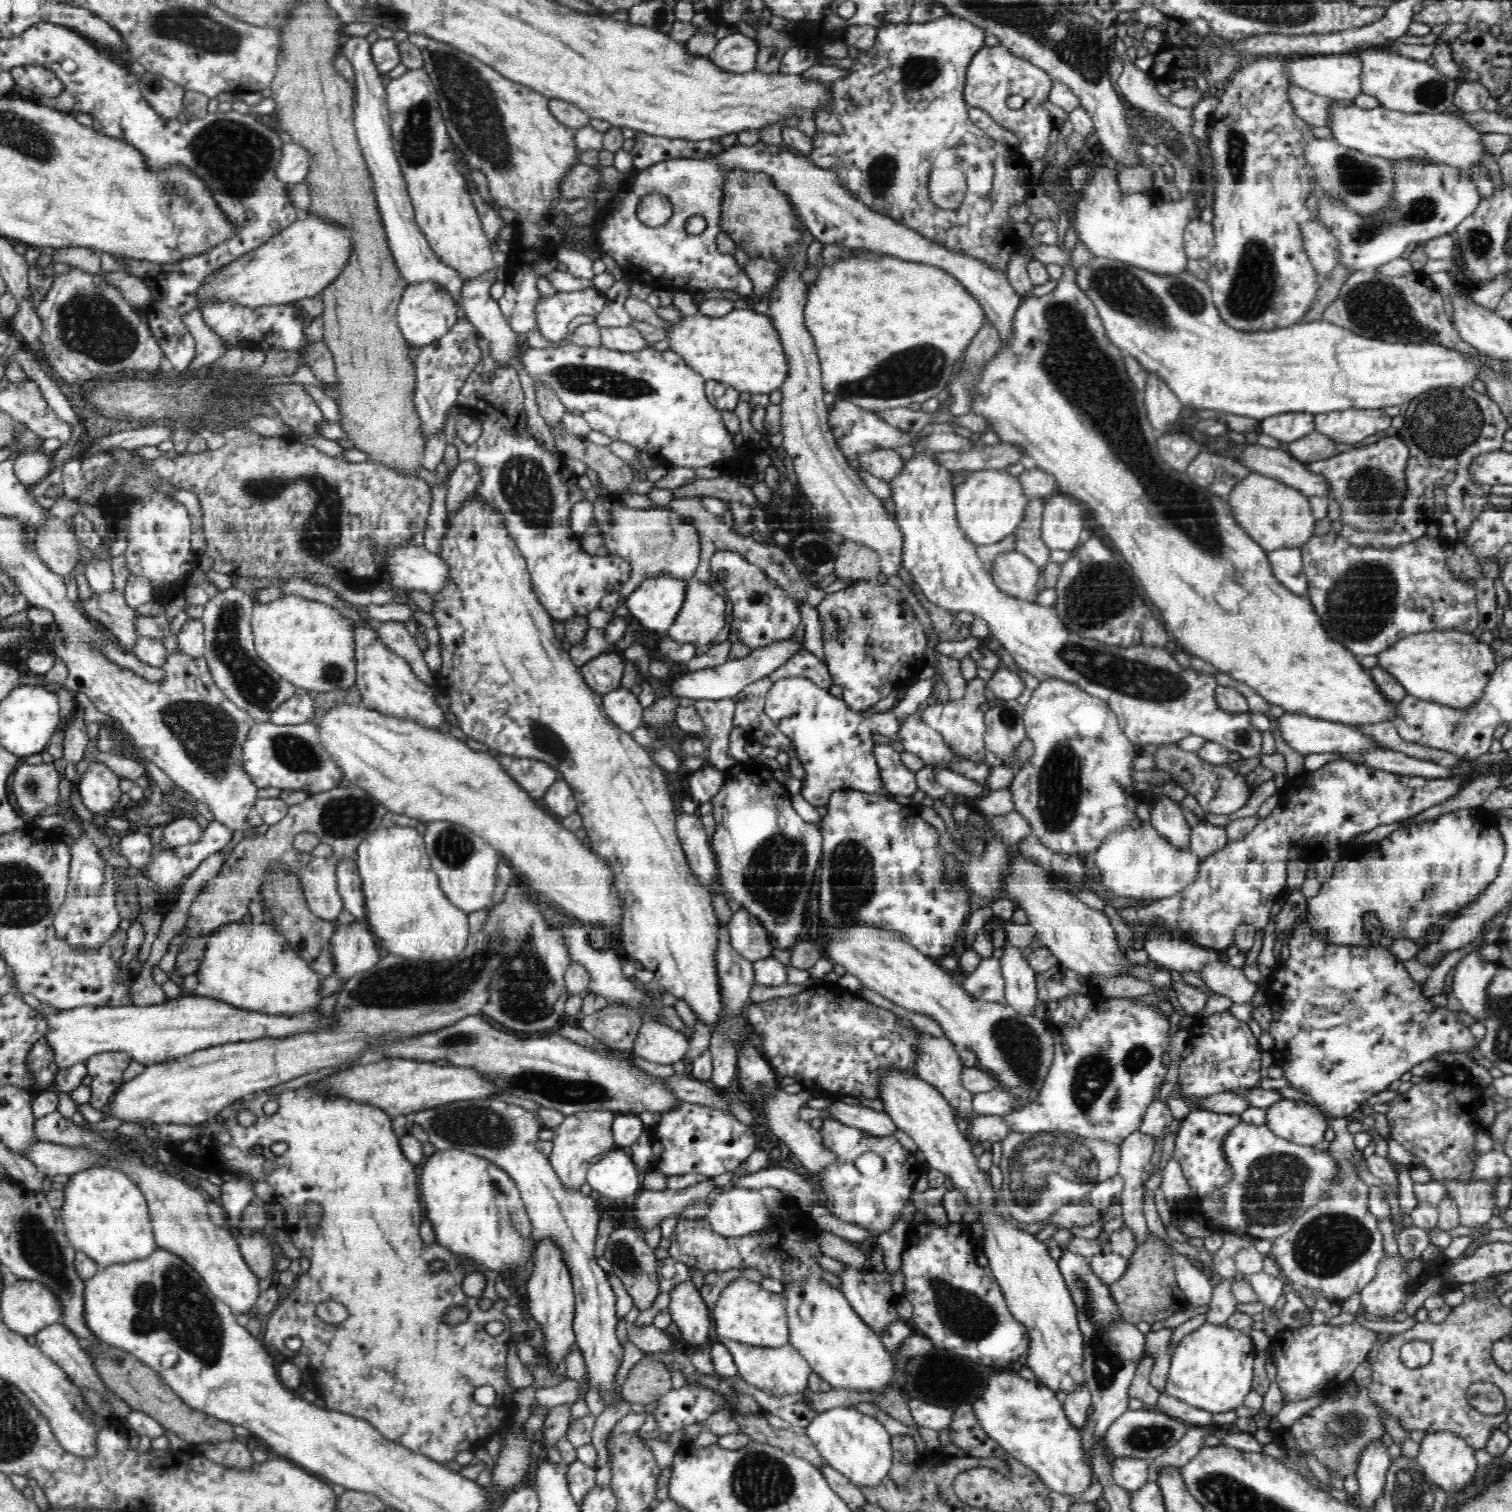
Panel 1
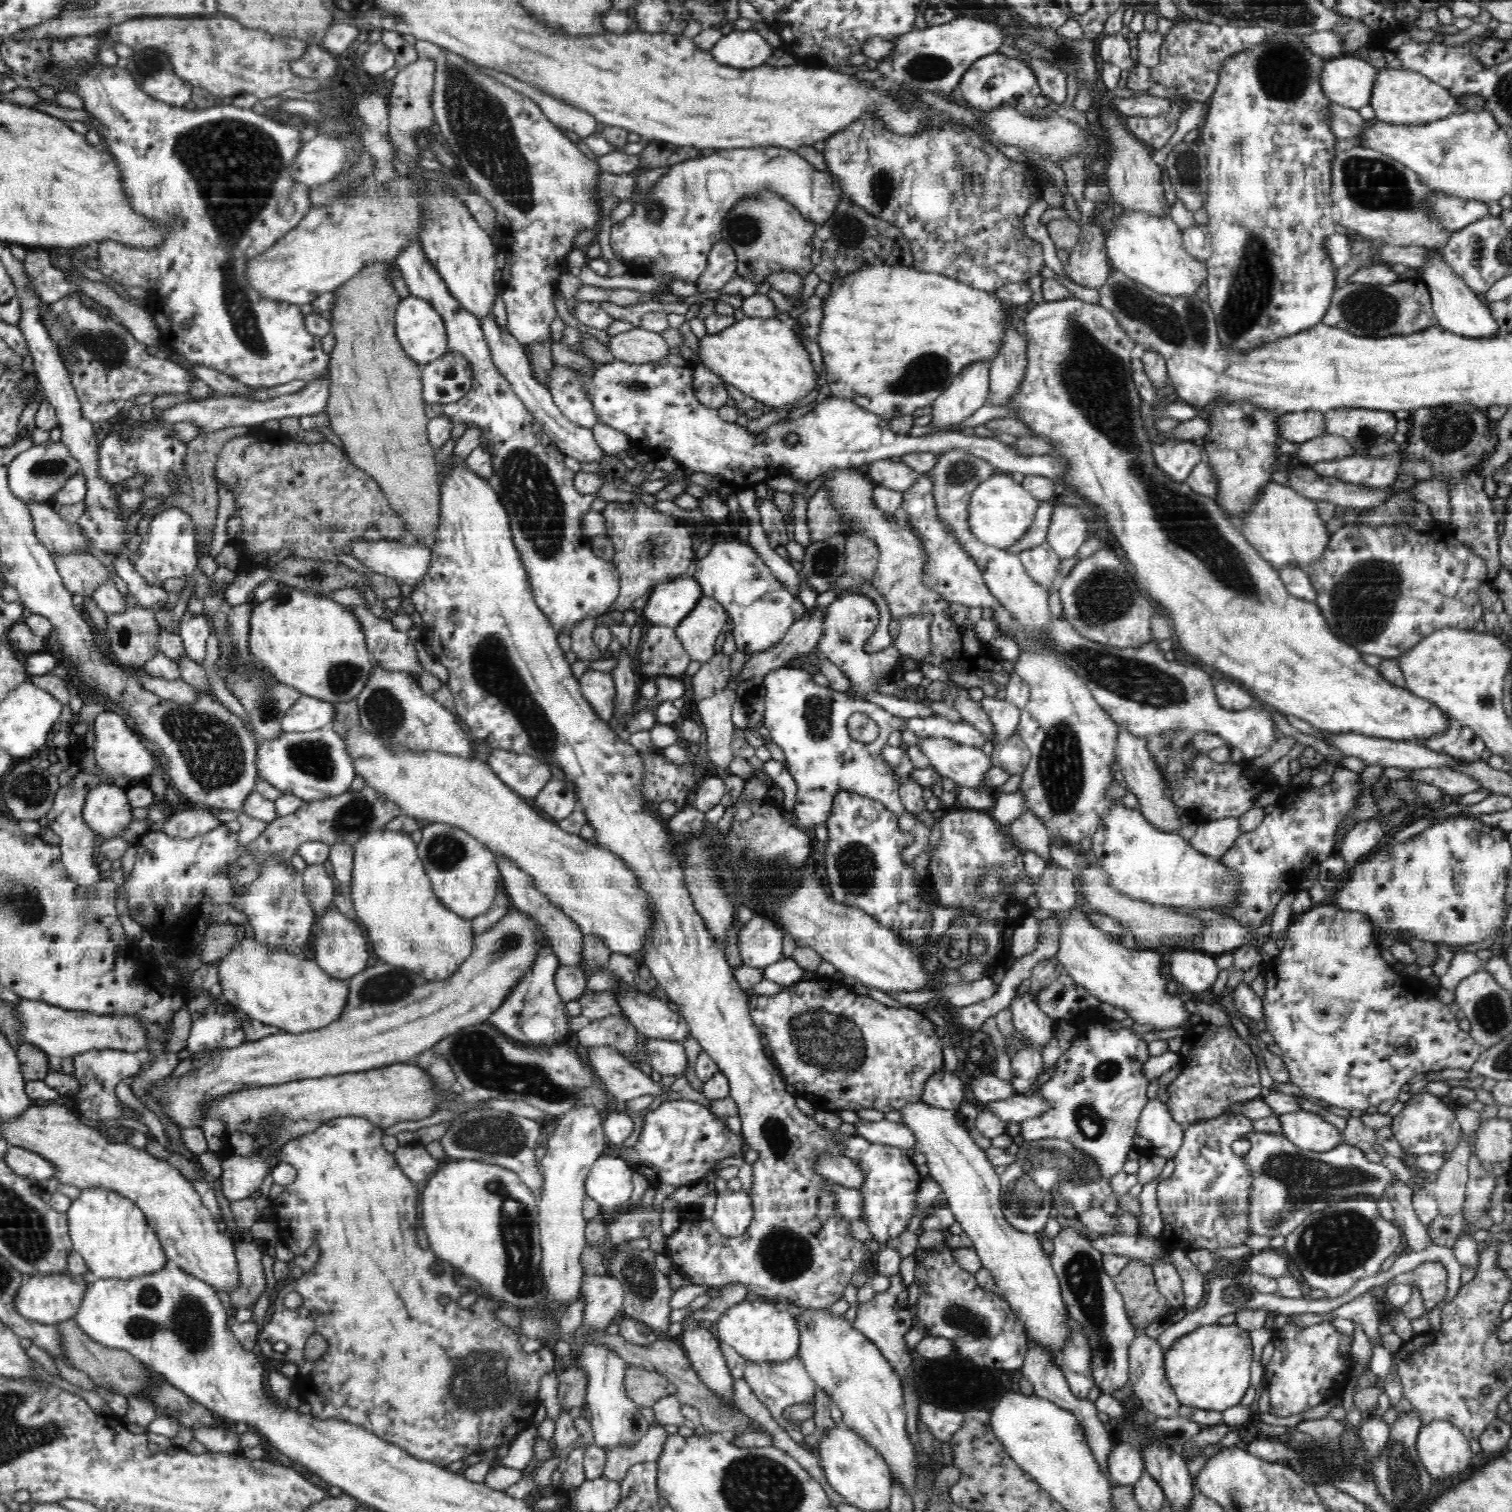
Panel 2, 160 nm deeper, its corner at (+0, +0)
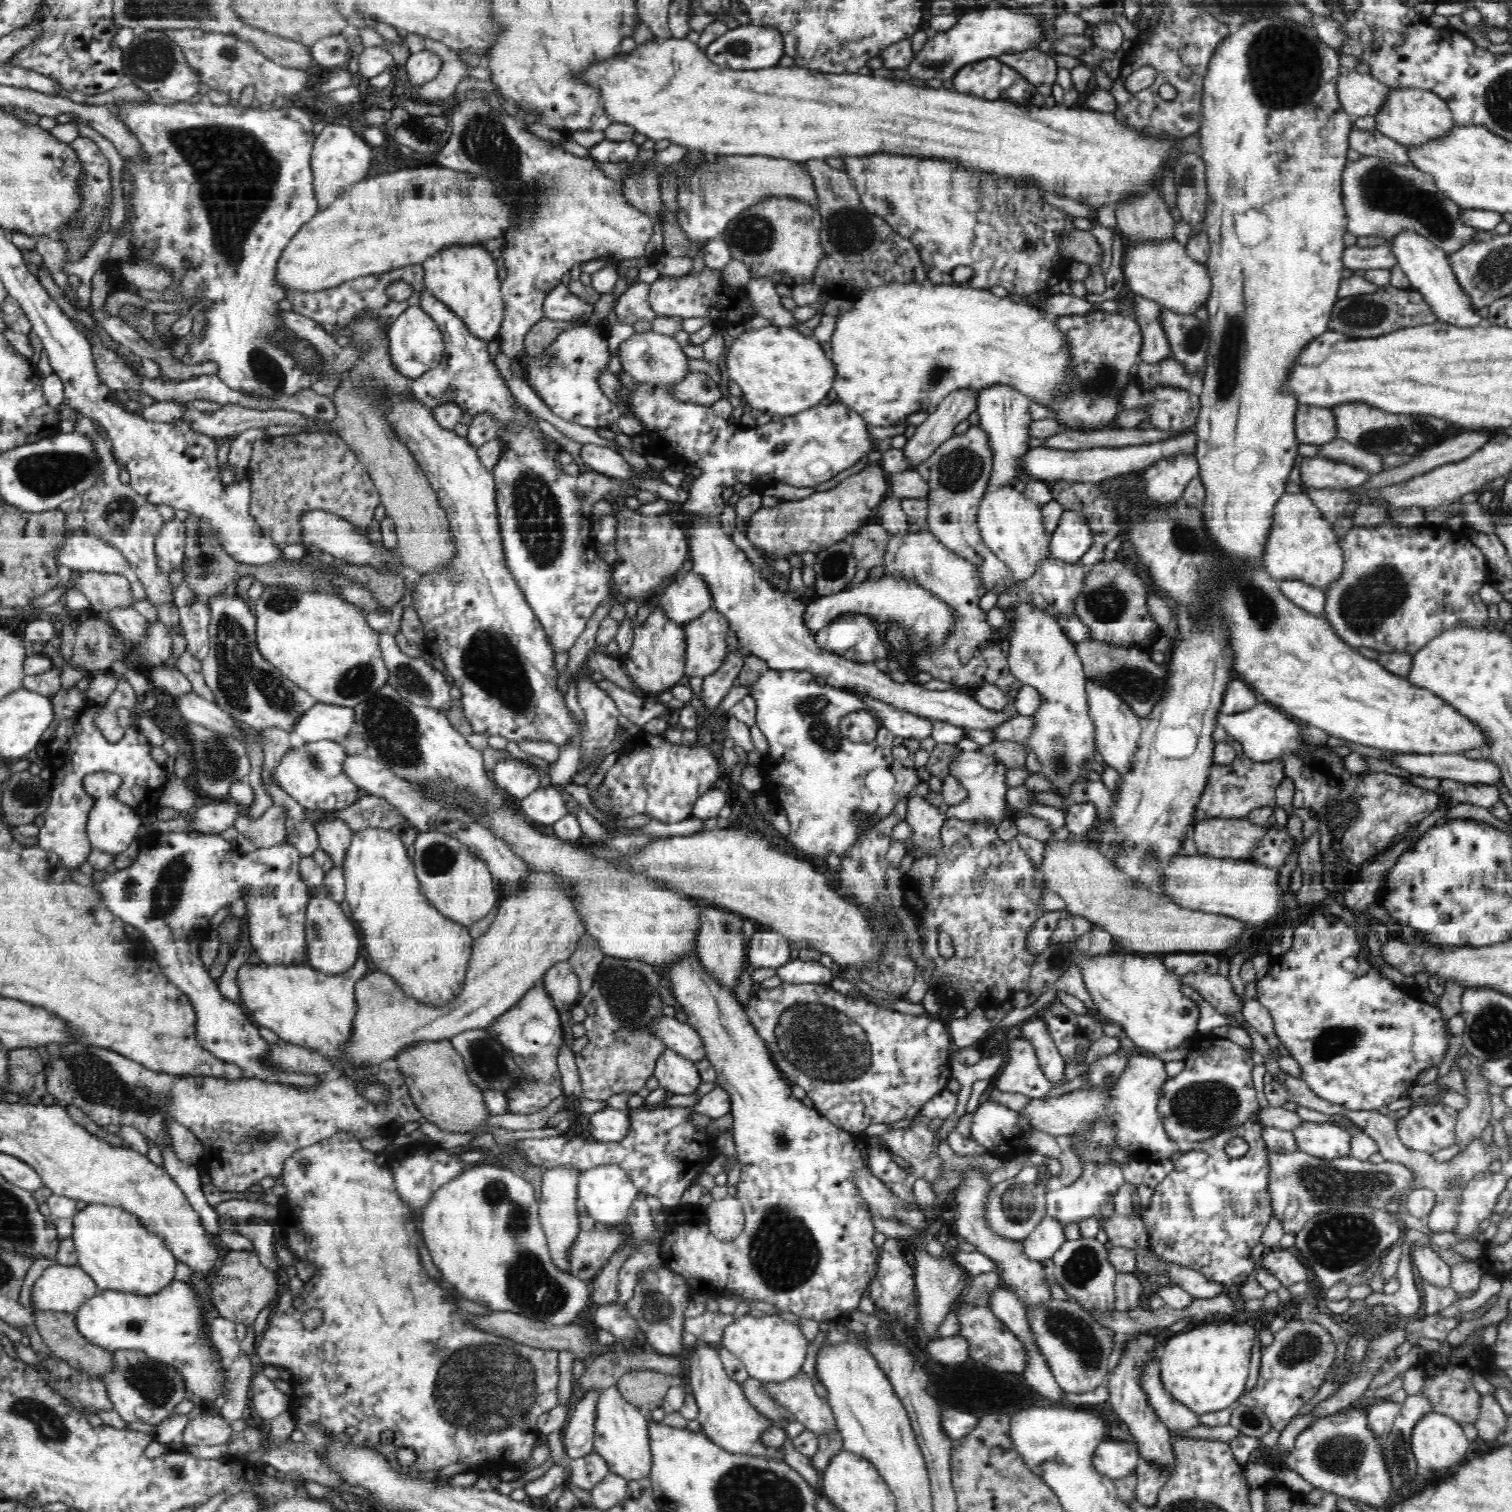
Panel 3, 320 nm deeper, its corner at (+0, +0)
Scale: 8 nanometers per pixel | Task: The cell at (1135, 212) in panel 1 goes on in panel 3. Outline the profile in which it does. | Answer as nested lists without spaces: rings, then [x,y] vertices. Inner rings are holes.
[[[1179,242],[1162,244],[1138,244],[1130,246],[1124,258],[1124,276],[1127,290],[1144,298],[1159,302],[1160,306],[1180,313],[1196,314],[1207,306],[1211,290],[1211,278],[1206,264],[1198,263]]]

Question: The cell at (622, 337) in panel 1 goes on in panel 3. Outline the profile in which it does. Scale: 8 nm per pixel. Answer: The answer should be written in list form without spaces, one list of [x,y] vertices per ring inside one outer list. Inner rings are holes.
[[[635,332],[623,341],[618,348],[617,356],[622,362],[623,370],[638,381],[658,383],[680,383],[689,374],[688,356],[674,337],[654,332]]]

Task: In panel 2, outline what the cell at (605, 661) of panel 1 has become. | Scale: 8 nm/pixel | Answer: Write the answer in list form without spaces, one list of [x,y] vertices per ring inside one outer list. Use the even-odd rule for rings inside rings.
[[[588,669],[580,678],[581,692],[596,713],[605,720],[612,720],[616,709],[616,689],[610,672]]]

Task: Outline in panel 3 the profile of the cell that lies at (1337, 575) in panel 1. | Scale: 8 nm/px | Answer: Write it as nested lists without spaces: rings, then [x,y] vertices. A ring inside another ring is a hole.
[[[1394,522],[1380,523],[1375,527],[1352,527],[1343,537],[1338,540],[1338,546],[1342,549],[1343,568],[1339,577],[1332,581],[1325,590],[1325,604],[1323,610],[1326,611],[1326,619],[1332,625],[1340,639],[1350,646],[1366,646],[1372,648],[1379,653],[1399,653],[1413,655],[1426,646],[1427,642],[1433,640],[1436,636],[1440,636],[1445,631],[1456,627],[1472,627],[1482,629],[1483,625],[1488,622],[1487,604],[1478,595],[1478,590],[1486,582],[1487,562],[1482,551],[1470,542],[1466,535],[1457,536],[1449,529],[1442,527],[1427,527],[1423,531],[1413,530]]]

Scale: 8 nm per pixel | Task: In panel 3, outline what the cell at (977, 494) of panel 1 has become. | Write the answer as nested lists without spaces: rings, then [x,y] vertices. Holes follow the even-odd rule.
[[[1002,486],[994,491],[988,491],[979,502],[977,525],[984,544],[1010,568],[1018,584],[1032,578],[1040,562],[1052,556],[1051,537],[1044,529],[1040,508],[1038,503],[1026,498],[1013,486]]]

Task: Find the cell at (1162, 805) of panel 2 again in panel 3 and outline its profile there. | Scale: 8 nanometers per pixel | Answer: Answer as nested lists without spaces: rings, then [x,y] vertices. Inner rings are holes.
[[[1090,679],[1085,682],[1085,688],[1088,691],[1089,716],[1096,723],[1096,743],[1100,759],[1121,775],[1126,769],[1130,769],[1140,738],[1142,720],[1131,712],[1126,703],[1119,700],[1114,691],[1099,684],[1090,684]]]

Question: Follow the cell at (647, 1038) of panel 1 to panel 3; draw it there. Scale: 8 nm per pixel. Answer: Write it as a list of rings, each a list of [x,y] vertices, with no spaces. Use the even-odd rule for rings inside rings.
[[[668,1048],[659,1054],[653,1076],[660,1087],[673,1094],[694,1094],[702,1084],[695,1063]]]

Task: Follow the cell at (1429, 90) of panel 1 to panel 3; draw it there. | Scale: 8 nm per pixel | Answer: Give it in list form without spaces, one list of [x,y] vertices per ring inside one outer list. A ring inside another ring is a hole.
[[[1392,85],[1383,104],[1375,114],[1376,129],[1392,140],[1408,145],[1423,143],[1427,139],[1438,137],[1455,124],[1452,111],[1448,108],[1444,97],[1429,89],[1418,88],[1416,85]]]

